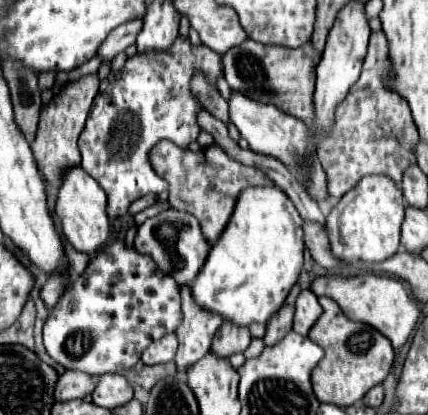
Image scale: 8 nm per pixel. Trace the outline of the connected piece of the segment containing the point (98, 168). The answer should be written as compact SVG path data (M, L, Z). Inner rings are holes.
M178 37L172 51L164 51L164 55L128 57L118 73L110 73L100 81L100 91L78 139L78 147L82 153L82 169L106 191L110 219L126 215L130 203L146 193L162 193L168 189L168 183L156 175L150 163L150 149L158 141L168 139L188 149L198 139L202 129L196 123L196 111L202 111L204 105L190 89L196 71L202 71L208 83L216 85L224 73L222 55L204 45L192 45L188 37ZM116 121L120 121L120 139L114 139L112 133Z

